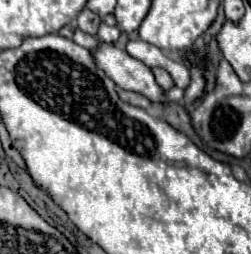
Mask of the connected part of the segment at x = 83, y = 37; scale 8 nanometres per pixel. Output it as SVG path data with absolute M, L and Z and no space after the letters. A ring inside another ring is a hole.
M76 29L76 33L74 33L74 41L76 41L78 45L82 45L82 47L88 47L90 51L94 51L94 49L96 49L96 43L98 43L96 37L92 37L92 35L88 35L88 33L82 33L80 29Z

